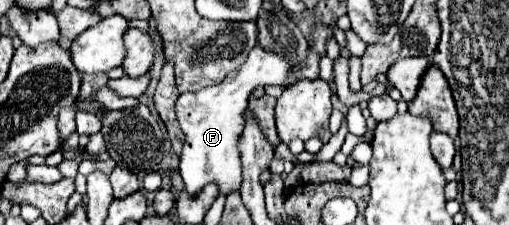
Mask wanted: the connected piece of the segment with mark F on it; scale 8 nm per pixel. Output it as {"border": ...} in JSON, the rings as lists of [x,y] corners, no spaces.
{"border":[[[314,23],[312,25],[312,45],[308,49],[306,59],[300,67],[294,67],[280,53],[264,51],[262,47],[254,47],[248,59],[234,69],[220,85],[206,87],[196,93],[182,93],[176,101],[176,117],[180,129],[184,131],[184,147],[180,153],[180,173],[190,195],[198,195],[204,183],[218,183],[222,193],[232,193],[240,189],[242,167],[240,167],[240,149],[238,141],[244,131],[244,113],[248,107],[248,99],[256,87],[280,85],[288,87],[300,79],[318,79],[320,59],[326,55],[326,43],[334,37],[336,25]]]}

